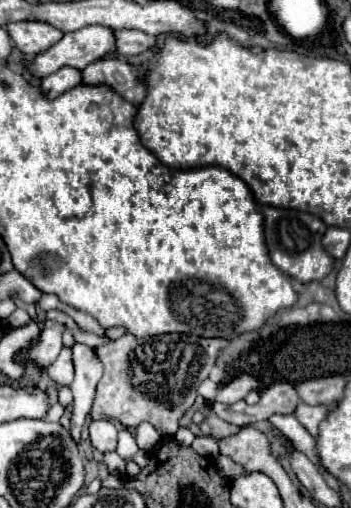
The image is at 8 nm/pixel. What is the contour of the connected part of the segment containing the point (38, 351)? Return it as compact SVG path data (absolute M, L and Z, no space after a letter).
M47 320L43 324L39 338L27 348L25 354L21 354L19 360L21 362L33 362L39 370L49 368L57 360L57 356L63 348L63 344L61 344L63 330L65 330L63 324L59 324L55 320Z

